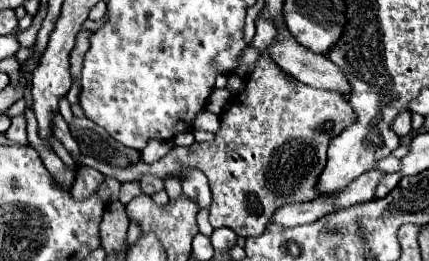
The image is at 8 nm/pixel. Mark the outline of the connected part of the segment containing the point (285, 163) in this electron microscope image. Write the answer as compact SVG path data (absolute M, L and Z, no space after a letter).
M258 17L252 47L262 51L262 59L248 77L246 89L238 93L234 105L222 113L222 127L214 141L174 147L166 157L152 165L140 161L138 165L118 169L84 155L78 157L78 163L90 165L120 183L138 181L140 175L146 173L160 179L176 177L182 181L182 169L198 169L208 177L212 191L210 225L214 229L230 227L240 237L260 235L270 223L274 211L282 205L304 203L318 197L316 181L326 165L326 147L332 137L340 135L354 121L354 113L344 95L312 89L300 81L288 81L284 77L282 69L268 53L268 45L274 37L276 29L270 21Z

